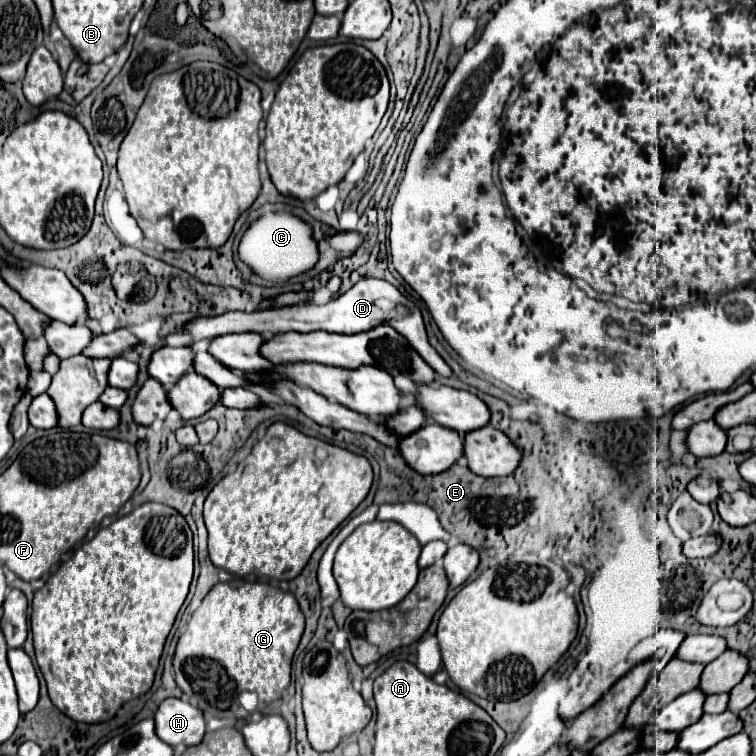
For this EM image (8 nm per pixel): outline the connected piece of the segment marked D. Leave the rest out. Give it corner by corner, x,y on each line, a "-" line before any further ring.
365,278
357,282
351,290
345,294
331,298
323,306
313,306
313,304
293,304
293,306
283,306
283,308
259,308
255,312
227,312
221,316
213,318
195,318
185,326
185,334
191,336
191,342
199,342
203,338
215,338
223,334
237,334
237,332
259,332
265,336
271,334
281,334
281,332
313,332
313,330
323,330
323,332
333,332
333,334
357,334
357,332
367,332
373,330
375,326
387,324
395,328
411,348
439,374
439,376
451,376
451,368
445,364
445,360
435,352
435,348
427,340
427,332
423,326
423,318
419,308
409,302
393,284
379,280
379,278

